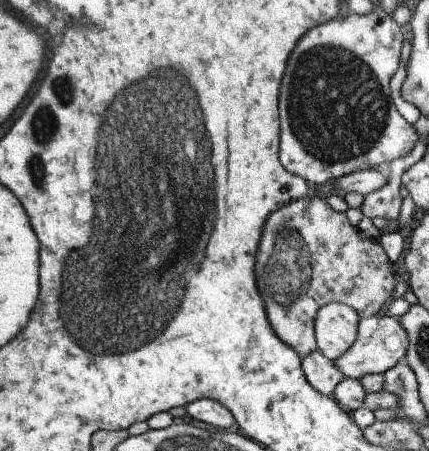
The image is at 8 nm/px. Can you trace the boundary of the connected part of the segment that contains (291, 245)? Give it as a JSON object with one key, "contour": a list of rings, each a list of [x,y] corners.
{"contour":[[[299,198],[275,210],[267,222],[263,236],[259,238],[259,254],[255,260],[257,290],[261,294],[269,326],[281,342],[291,346],[299,358],[318,350],[315,341],[315,316],[330,303],[344,303],[357,310],[360,318],[370,318],[382,313],[393,300],[395,277],[391,263],[380,240],[362,239],[345,213],[336,212],[324,198]]]}

